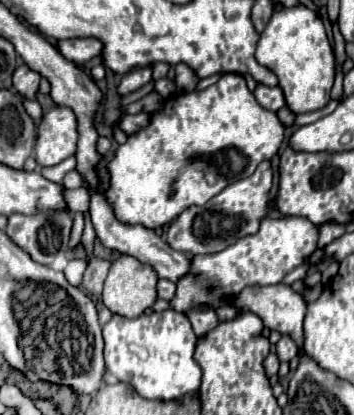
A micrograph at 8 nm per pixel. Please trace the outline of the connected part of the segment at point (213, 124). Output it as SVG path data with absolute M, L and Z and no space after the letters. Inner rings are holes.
M227 73L215 85L205 91L191 91L169 97L161 113L151 115L151 125L131 135L125 145L115 151L115 159L109 163L109 189L107 199L111 201L115 215L123 223L141 223L145 227L161 227L171 223L183 209L191 205L205 205L223 187L255 173L261 161L273 159L283 143L283 125L273 111L263 109L255 95L249 91L243 77ZM211 167L217 173L217 183L211 187L203 179L203 171Z

